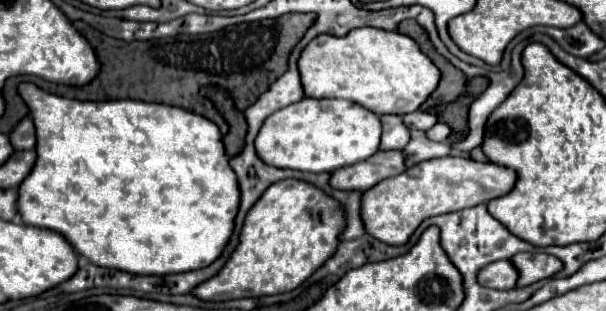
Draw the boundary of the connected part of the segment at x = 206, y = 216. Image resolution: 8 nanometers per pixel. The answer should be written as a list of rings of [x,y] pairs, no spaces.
[[[31,82],[19,84],[19,94],[25,100],[25,104],[29,106],[31,118],[33,118],[33,124],[37,130],[37,162],[35,162],[31,174],[19,186],[17,208],[19,208],[19,214],[25,224],[61,232],[81,256],[89,258],[97,266],[117,268],[117,270],[131,272],[131,274],[163,276],[163,274],[189,272],[189,270],[205,268],[221,256],[221,252],[225,250],[225,246],[229,244],[229,238],[233,234],[241,192],[239,192],[237,176],[231,170],[227,154],[225,154],[223,136],[215,122],[211,122],[195,112],[183,110],[179,106],[169,106],[169,104],[155,104],[155,102],[141,102],[141,100],[132,99],[94,102],[61,98],[61,96],[55,96],[55,94],[49,94],[45,90],[37,88]]]

